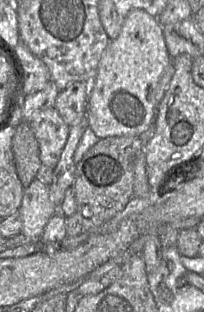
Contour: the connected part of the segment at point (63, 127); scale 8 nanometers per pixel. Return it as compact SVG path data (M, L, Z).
M55 107L34 113L28 124L39 145L41 164L54 169L67 142L70 126Z

